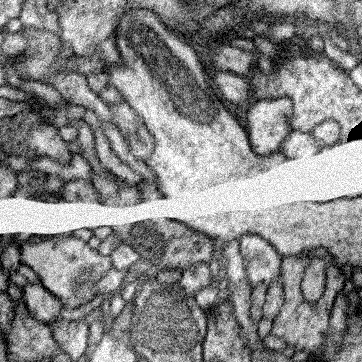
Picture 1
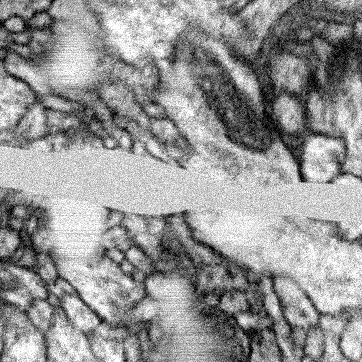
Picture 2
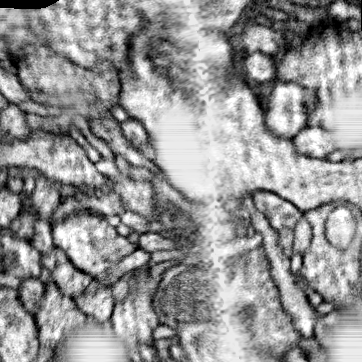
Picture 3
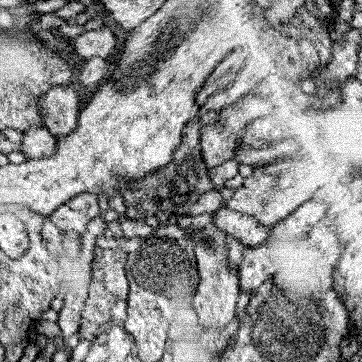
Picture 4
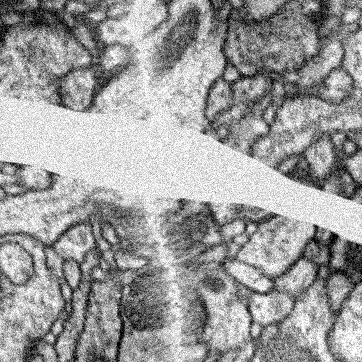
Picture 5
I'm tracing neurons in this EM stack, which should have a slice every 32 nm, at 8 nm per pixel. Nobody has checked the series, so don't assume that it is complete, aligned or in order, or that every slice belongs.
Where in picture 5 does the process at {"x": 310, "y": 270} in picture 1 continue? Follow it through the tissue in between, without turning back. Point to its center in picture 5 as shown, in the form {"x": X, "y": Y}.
{"x": 14, "y": 263}

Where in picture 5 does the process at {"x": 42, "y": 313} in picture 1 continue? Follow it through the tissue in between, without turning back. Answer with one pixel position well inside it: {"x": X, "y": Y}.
{"x": 298, "y": 277}

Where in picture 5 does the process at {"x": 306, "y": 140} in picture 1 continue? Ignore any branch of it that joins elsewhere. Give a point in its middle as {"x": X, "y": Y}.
{"x": 36, "y": 176}

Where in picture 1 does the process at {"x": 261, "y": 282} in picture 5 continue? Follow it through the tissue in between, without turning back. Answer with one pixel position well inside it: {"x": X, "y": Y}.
{"x": 113, "y": 280}

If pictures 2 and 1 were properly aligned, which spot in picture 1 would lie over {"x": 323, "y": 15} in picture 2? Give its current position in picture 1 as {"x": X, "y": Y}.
{"x": 262, "y": 17}

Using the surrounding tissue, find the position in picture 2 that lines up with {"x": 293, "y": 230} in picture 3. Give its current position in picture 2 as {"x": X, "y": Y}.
{"x": 306, "y": 332}

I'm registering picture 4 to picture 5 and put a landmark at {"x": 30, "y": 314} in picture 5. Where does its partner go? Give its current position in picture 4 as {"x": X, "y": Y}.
{"x": 28, "y": 292}

